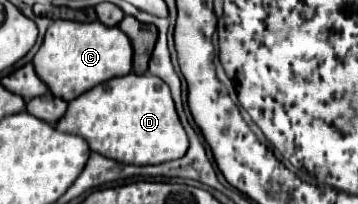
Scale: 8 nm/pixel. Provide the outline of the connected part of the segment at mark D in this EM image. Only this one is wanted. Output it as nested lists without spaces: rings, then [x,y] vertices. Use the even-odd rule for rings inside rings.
[[[129,73],[89,89],[69,103],[69,109],[57,123],[57,129],[83,137],[91,151],[127,165],[159,165],[173,161],[183,157],[189,147],[169,85],[151,73]]]

